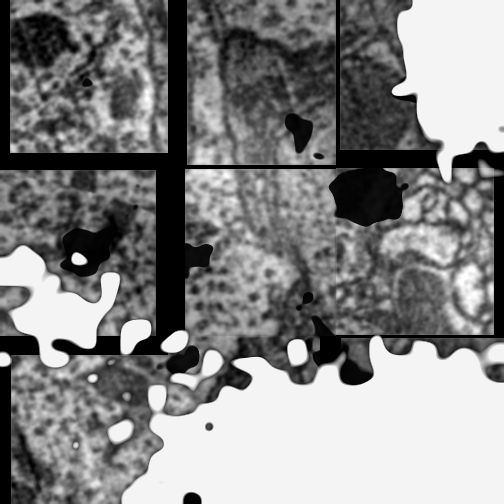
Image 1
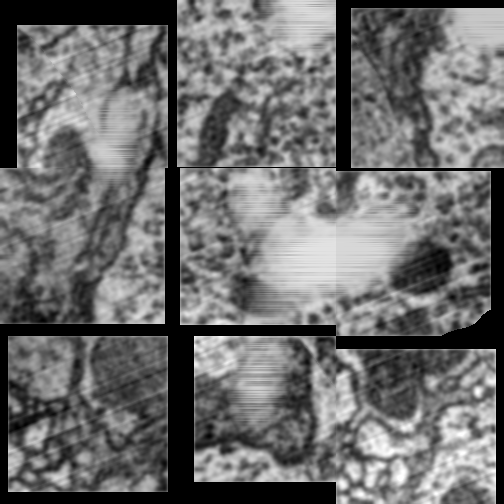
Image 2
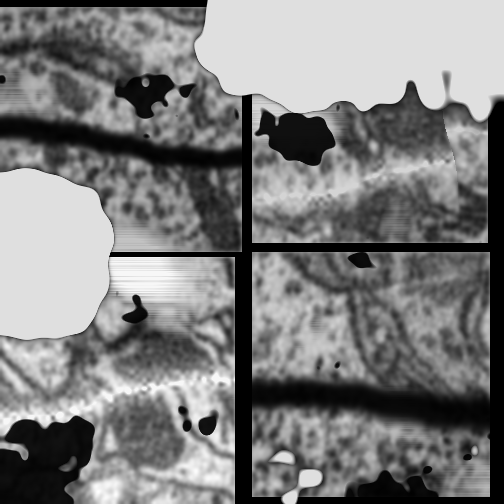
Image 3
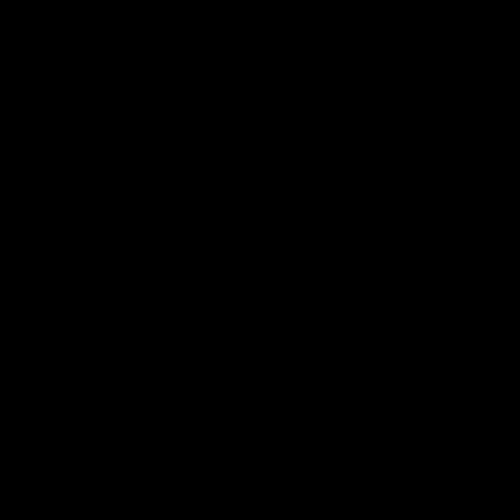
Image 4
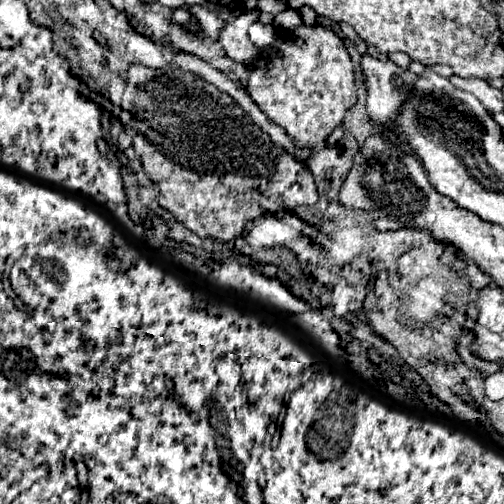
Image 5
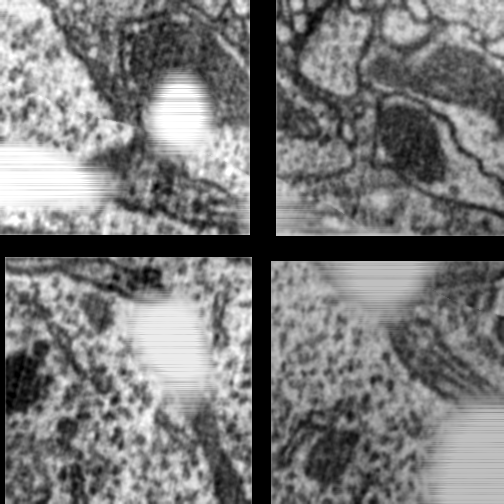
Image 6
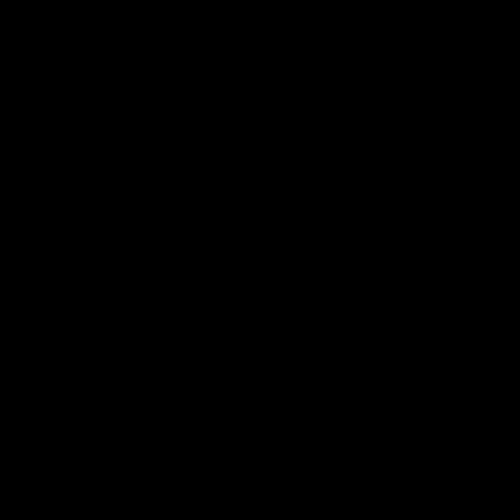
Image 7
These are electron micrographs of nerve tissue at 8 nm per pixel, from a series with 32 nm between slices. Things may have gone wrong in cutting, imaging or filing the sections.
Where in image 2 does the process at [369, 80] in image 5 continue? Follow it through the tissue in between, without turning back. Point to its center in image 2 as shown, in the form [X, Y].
[344, 402]

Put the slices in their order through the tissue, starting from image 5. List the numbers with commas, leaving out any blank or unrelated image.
5, 3, 6, 1, 2

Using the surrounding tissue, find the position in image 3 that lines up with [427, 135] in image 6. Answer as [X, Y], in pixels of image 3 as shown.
[156, 415]

